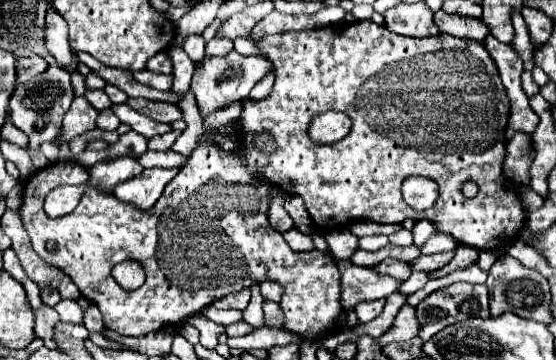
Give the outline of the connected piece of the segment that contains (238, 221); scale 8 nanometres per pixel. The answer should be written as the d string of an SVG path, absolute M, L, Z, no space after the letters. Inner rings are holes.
M360 20L342 26L284 32L274 36L266 34L258 40L258 48L276 68L272 94L264 100L246 98L240 102L242 114L232 126L204 130L194 152L188 156L186 166L180 168L180 174L170 184L166 184L166 190L154 204L154 210L126 206L126 202L118 202L114 194L102 194L100 190L90 190L88 186L72 214L48 218L44 212L44 198L50 190L62 184L88 184L88 168L78 166L76 162L54 162L40 168L32 178L28 178L28 182L24 182L20 216L22 222L26 222L24 226L32 238L32 248L44 262L60 268L74 280L82 296L100 308L104 324L110 330L126 336L146 336L166 326L176 328L184 324L188 316L198 314L216 298L224 298L226 294L264 280L276 280L286 288L282 296L282 312L302 312L302 320L286 320L286 330L296 332L306 340L318 340L326 332L334 330L342 312L338 266L328 254L318 250L296 254L286 246L282 234L276 232L268 222L272 188L280 188L286 194L298 194L316 226L324 226L328 220L338 220L338 226L346 226L350 220L358 218L378 224L400 224L407 218L417 221L419 214L422 214L422 218L432 220L440 232L456 238L458 244L478 250L500 248L504 240L508 240L508 222L510 244L518 240L526 216L518 192L508 188L502 176L502 160L506 152L504 134L510 102L496 66L480 42L460 40L448 34L410 38L394 34L372 20ZM378 98L390 98L390 110L382 110L382 114L390 114L390 118L382 118L384 134L378 134L370 122L370 114L374 114ZM326 110L346 112L352 116L352 130L340 142L316 144L308 136L308 126L314 116ZM214 136L234 136L240 146L240 154L224 152L214 142ZM394 138L426 138L428 152L418 150L418 146L402 146L402 142L394 142ZM408 176L423 176L440 184L440 196L432 208L418 212L404 202L400 188ZM468 180L478 184L476 198L466 198L462 194L462 184ZM46 240L56 240L58 250L52 254L46 252ZM272 246L280 246L278 254L272 252ZM124 260L140 262L146 272L146 284L142 284L138 290L128 292L124 288L116 288L110 272L114 264Z

